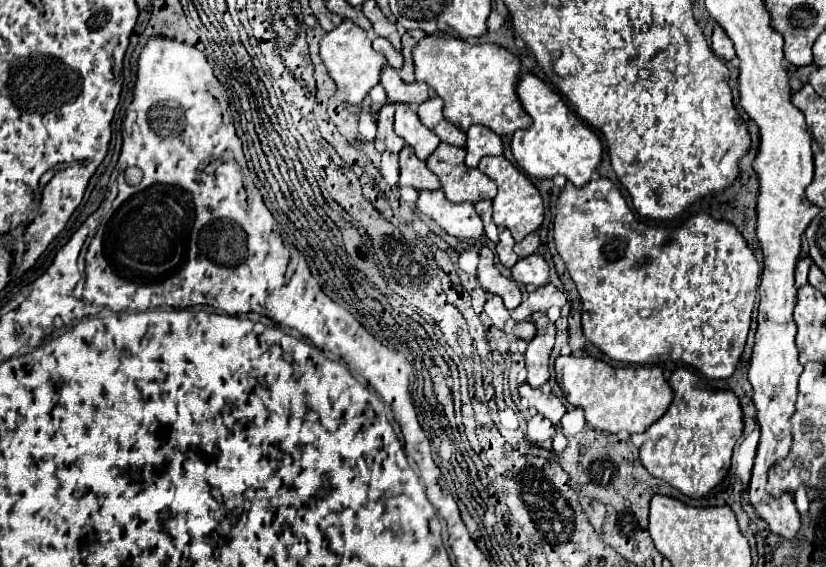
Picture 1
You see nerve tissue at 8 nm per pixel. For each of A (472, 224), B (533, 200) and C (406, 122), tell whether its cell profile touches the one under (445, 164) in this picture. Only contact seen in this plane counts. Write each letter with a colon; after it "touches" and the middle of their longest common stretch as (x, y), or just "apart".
A: touches (453, 201)
B: touches (492, 179)
C: touches (433, 151)

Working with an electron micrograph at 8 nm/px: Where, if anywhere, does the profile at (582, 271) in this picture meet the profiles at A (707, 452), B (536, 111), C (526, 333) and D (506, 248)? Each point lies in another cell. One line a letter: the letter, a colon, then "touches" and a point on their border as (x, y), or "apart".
A: touches (693, 369)
B: touches (580, 187)
C: apart
D: apart

